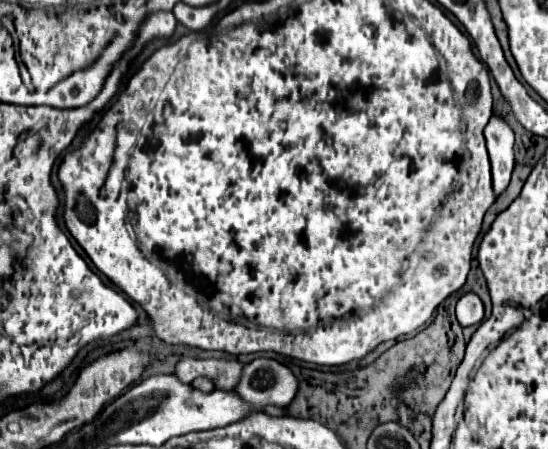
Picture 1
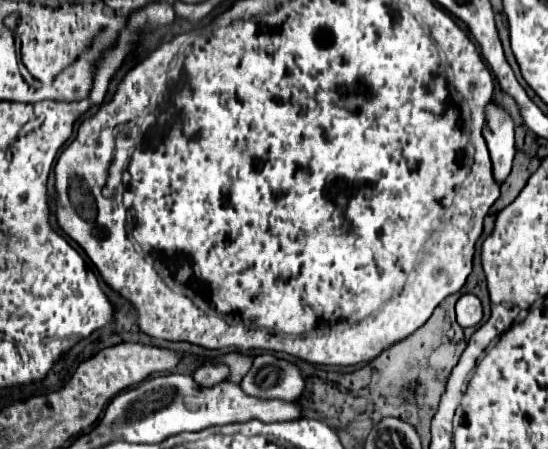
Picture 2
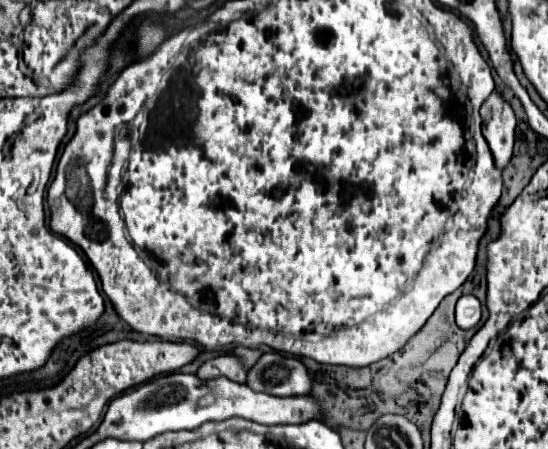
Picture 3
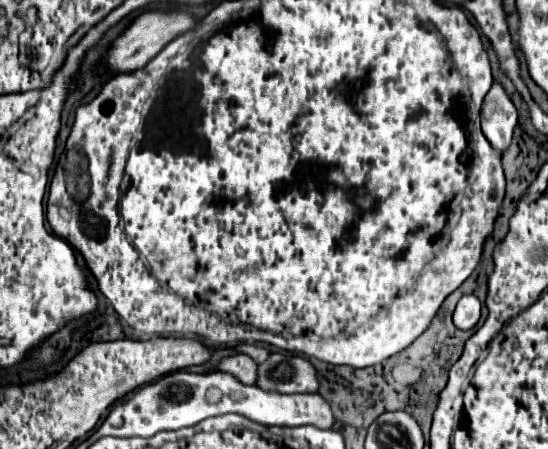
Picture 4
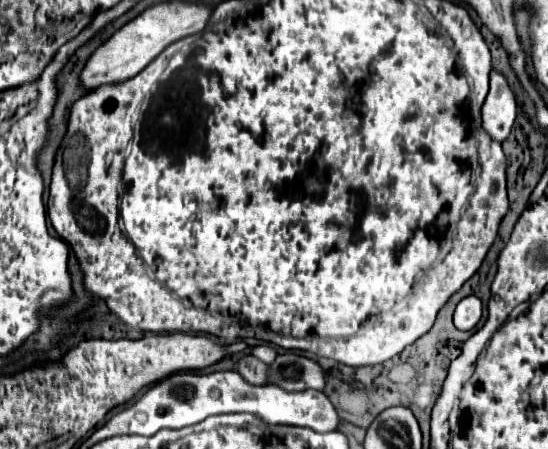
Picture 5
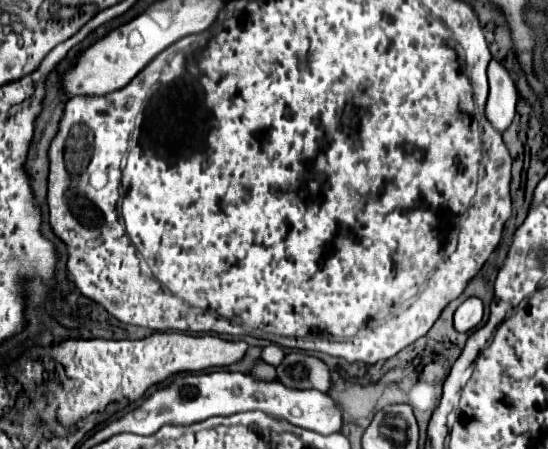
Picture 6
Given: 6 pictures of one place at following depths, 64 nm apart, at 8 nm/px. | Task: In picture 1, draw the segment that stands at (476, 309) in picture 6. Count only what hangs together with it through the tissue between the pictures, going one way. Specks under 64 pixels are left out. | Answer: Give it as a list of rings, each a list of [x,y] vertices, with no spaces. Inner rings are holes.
[[[464,294],[456,304],[456,318],[460,326],[472,326],[482,322],[484,318],[484,304],[476,294]]]

